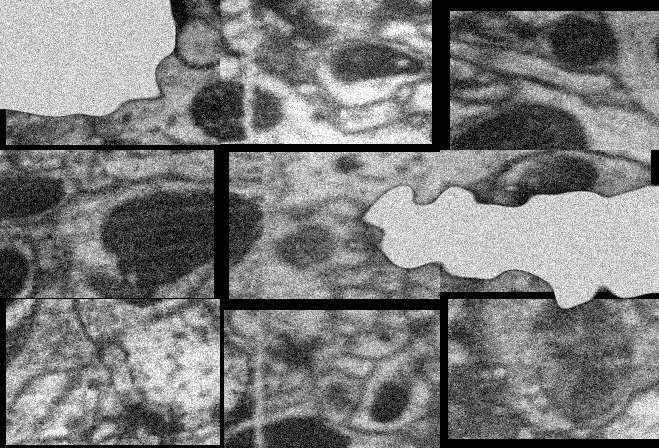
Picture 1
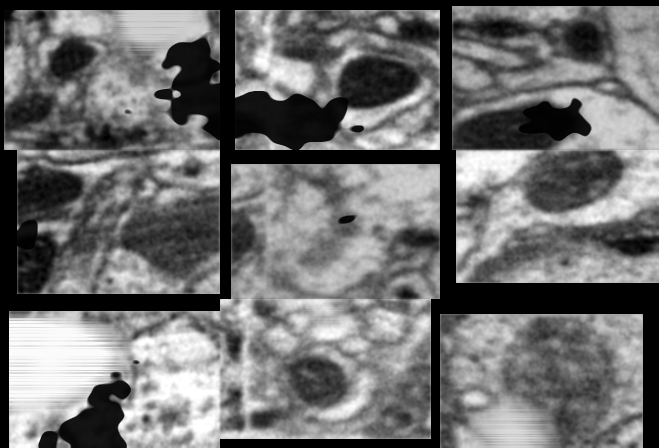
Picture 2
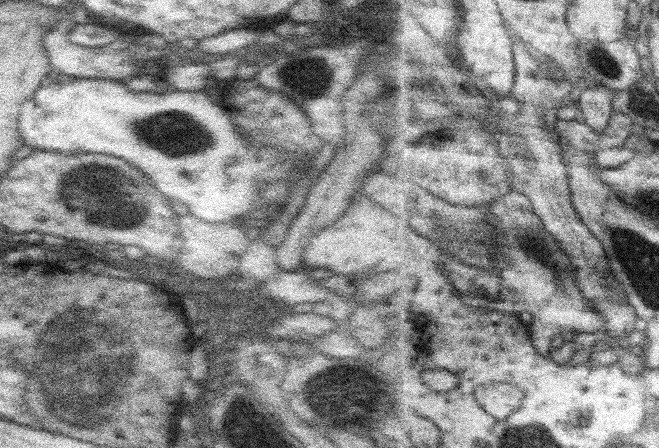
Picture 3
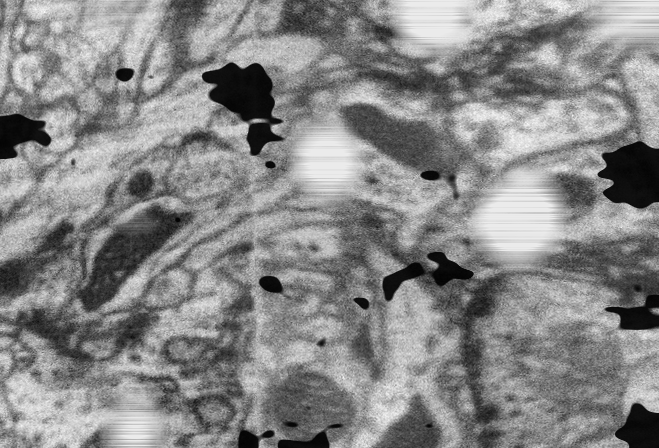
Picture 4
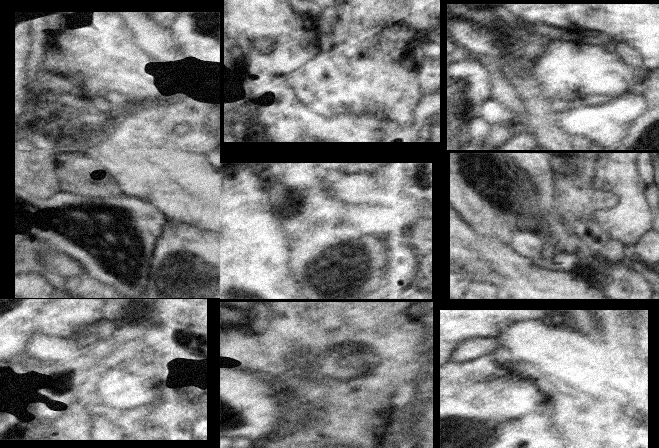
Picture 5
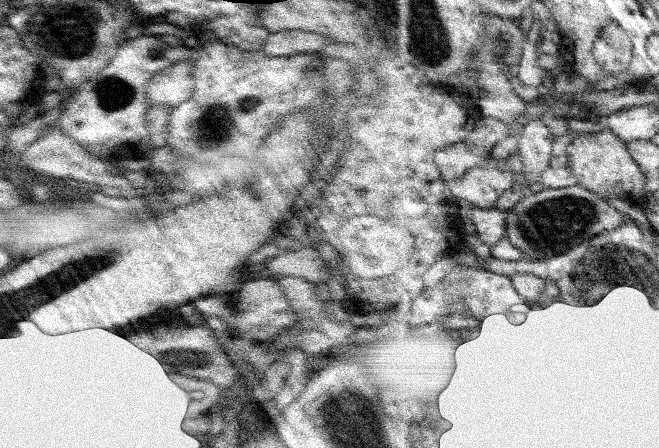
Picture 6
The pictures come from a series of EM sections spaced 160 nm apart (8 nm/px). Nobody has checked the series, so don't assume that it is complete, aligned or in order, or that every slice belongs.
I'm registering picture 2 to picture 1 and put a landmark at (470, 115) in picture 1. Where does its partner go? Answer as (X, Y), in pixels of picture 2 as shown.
(471, 110)

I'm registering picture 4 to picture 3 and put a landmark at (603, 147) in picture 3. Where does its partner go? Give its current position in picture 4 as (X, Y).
(60, 150)

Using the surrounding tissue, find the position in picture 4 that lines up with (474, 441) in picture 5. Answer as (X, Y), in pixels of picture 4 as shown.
(388, 140)

